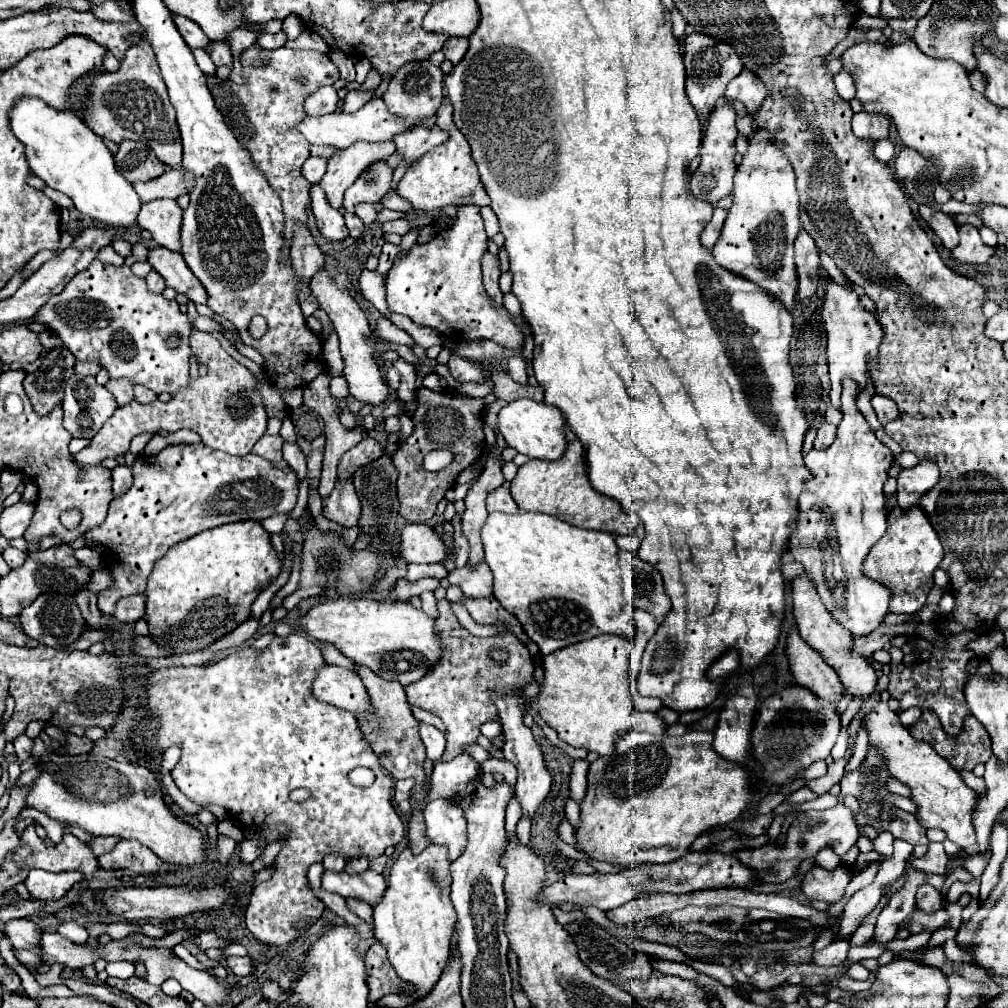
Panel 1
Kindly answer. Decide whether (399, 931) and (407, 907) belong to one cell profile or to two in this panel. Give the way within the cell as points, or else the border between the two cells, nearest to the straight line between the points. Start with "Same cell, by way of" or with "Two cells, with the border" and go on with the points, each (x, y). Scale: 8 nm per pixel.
Same cell, by way of (405, 920)

